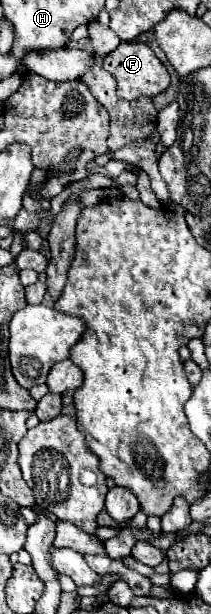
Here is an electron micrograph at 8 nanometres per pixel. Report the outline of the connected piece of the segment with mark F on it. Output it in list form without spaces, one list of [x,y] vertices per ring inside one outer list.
[[[120,42],[120,46],[106,54],[102,60],[104,70],[108,70],[116,78],[116,92],[122,96],[122,100],[138,100],[142,96],[154,98],[156,94],[164,92],[170,84],[170,74],[164,68],[164,64],[156,58],[156,54],[150,50],[150,46],[140,44],[140,42]]]

